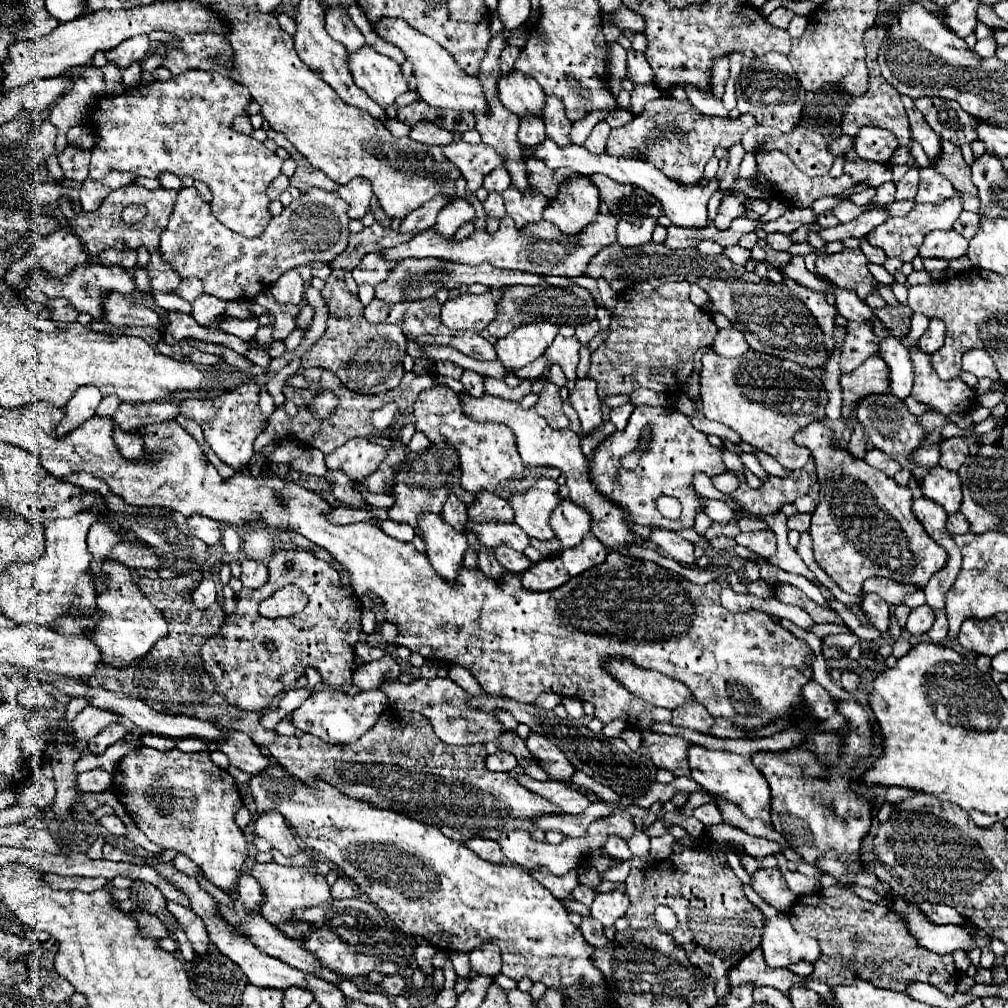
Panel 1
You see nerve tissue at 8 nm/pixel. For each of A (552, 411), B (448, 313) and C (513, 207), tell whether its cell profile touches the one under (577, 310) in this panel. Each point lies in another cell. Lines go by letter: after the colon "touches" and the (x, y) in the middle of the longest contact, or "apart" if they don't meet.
A: apart
B: touches (497, 308)
C: apart

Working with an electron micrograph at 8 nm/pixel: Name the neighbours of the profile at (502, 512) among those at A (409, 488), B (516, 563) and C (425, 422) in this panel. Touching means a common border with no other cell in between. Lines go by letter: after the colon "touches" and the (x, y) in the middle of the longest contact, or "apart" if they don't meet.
A: touches (472, 500)
B: apart
C: touches (492, 493)

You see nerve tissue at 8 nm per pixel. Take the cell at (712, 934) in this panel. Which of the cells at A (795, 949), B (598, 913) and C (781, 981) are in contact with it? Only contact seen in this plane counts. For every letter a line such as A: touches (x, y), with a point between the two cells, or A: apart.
A: touches (761, 932)
B: touches (629, 902)
C: touches (736, 962)

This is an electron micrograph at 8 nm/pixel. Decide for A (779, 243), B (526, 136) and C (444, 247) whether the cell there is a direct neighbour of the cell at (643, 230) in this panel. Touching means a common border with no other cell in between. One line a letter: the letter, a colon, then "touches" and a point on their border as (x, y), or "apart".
A: apart
B: apart
C: touches (616, 229)

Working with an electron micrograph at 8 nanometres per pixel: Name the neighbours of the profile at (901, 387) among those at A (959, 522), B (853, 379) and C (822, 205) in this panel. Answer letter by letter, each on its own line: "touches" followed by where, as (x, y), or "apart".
A: apart
B: touches (887, 371)
C: apart

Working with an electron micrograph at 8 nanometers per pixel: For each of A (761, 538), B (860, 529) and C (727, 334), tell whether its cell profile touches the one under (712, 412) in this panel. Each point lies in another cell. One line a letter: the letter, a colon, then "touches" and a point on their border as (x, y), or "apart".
A: apart
B: touches (800, 429)
C: touches (729, 357)

